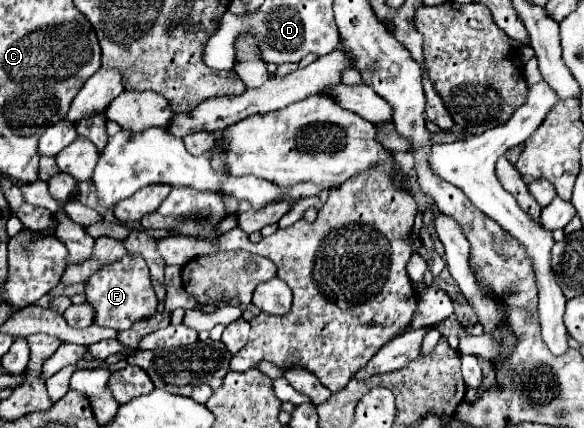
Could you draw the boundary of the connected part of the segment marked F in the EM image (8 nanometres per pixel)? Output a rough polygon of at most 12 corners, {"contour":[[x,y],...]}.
{"contour":[[141,254],[85,280],[93,324],[127,330],[157,308]]}

